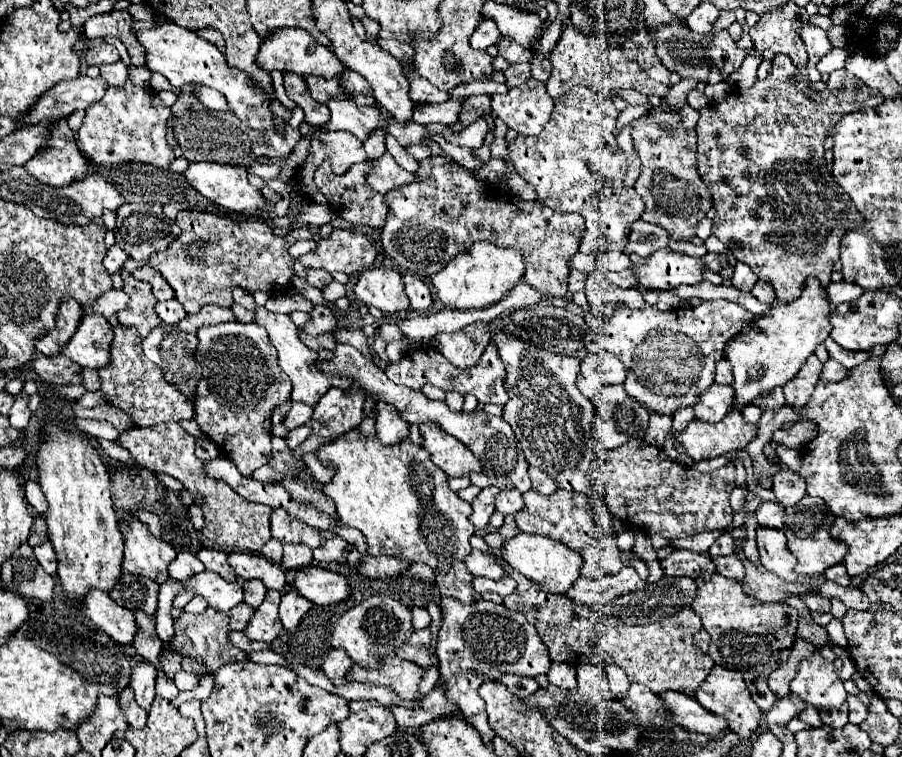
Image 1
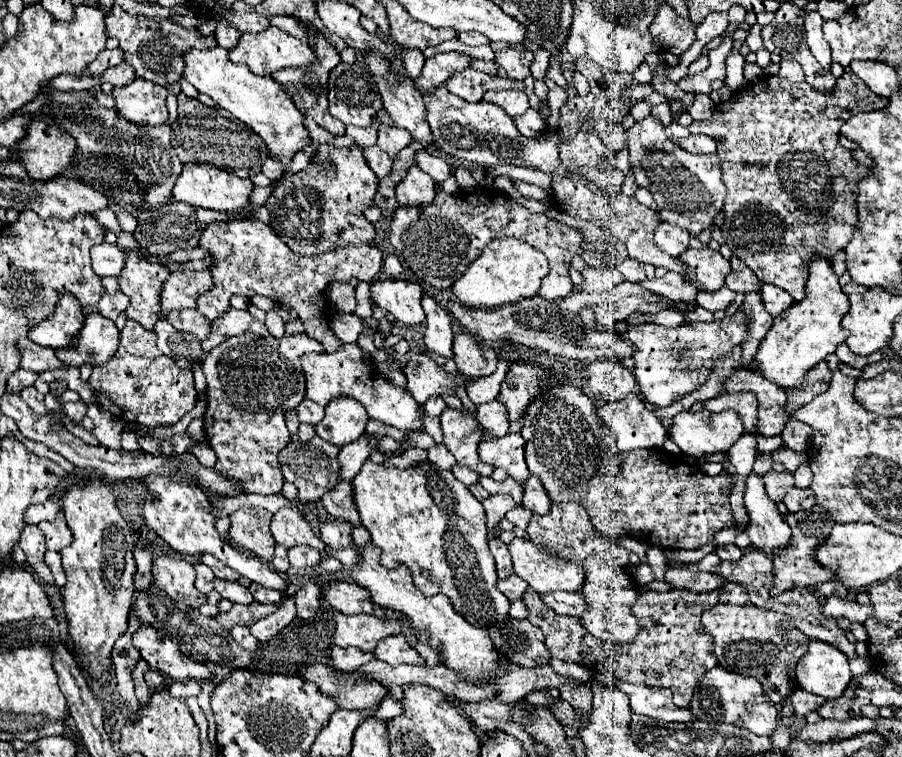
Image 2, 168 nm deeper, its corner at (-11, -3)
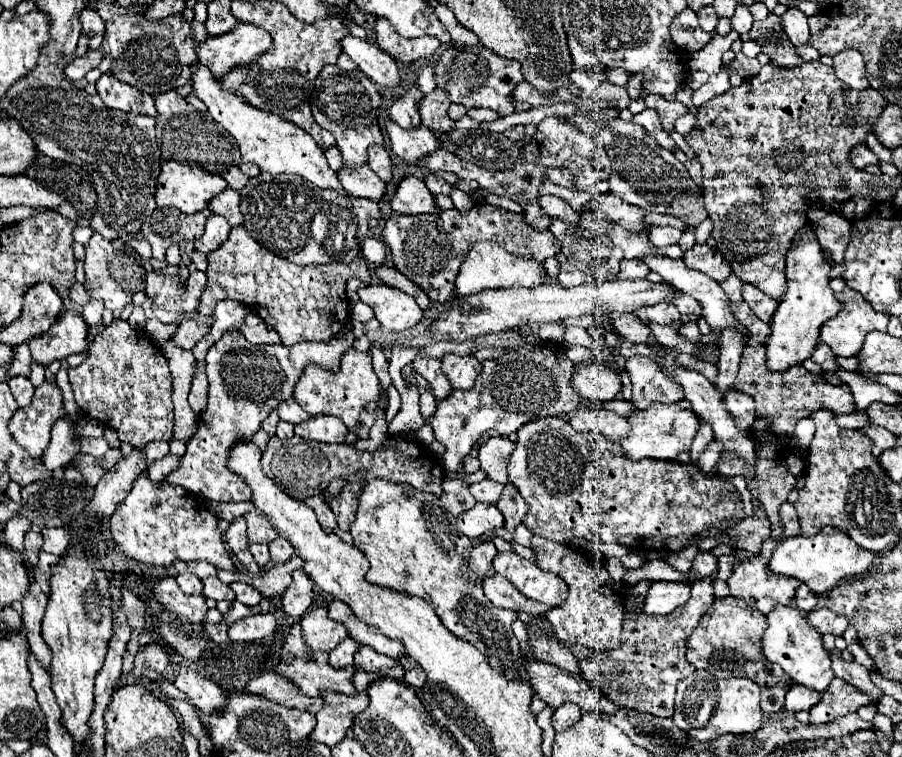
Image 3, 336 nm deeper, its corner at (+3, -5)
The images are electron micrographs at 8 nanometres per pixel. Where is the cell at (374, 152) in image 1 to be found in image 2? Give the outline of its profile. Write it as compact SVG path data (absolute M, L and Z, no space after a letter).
M377 146L371 148L363 148L363 156L367 158L367 166L375 172L377 178L383 178L391 172L391 160L387 158L387 154L383 150L379 150Z

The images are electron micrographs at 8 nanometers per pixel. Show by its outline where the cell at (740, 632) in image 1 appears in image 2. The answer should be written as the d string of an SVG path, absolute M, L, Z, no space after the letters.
M723 584L717 606L701 616L703 628L713 638L719 666L741 676L753 676L761 682L765 694L773 704L781 704L795 688L795 666L807 652L807 636L799 632L789 616L779 616L771 610L761 610L751 604L747 590L739 584Z

